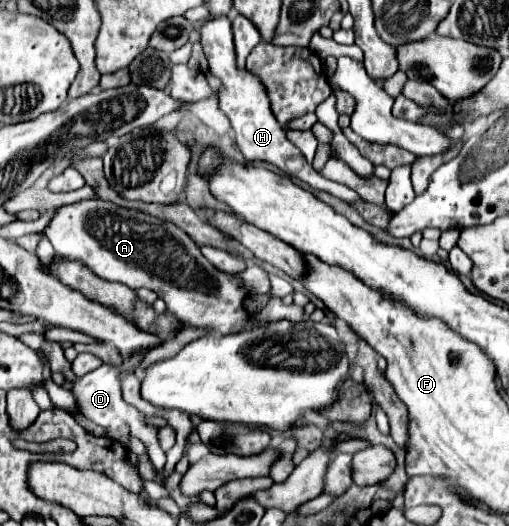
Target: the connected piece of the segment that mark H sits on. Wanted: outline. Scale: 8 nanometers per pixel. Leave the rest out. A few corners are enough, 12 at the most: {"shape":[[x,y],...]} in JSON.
{"shape":[[231,22],[199,28],[219,108],[245,160],[275,164],[349,204],[347,186],[315,172],[285,136],[263,84],[237,70]]}

